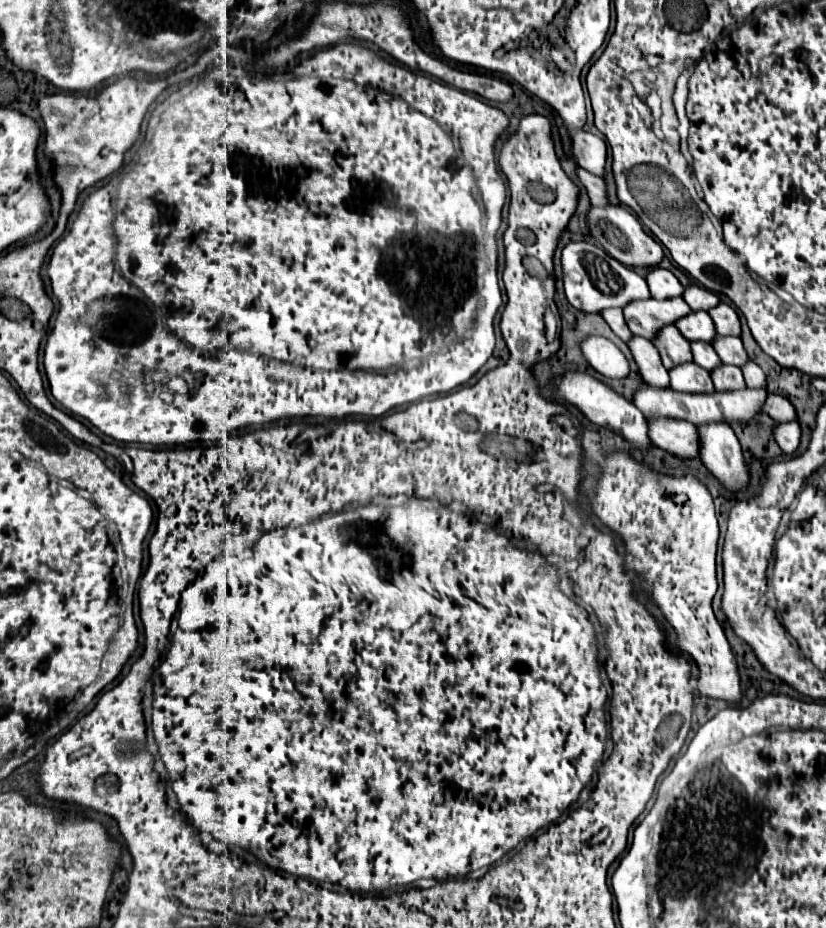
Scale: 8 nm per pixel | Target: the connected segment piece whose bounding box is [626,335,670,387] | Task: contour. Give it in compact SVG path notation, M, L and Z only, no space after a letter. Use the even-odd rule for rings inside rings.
M632 335L626 345L628 345L628 349L630 349L630 353L632 353L632 357L640 369L640 375L644 377L646 383L658 385L658 387L670 385L668 371L666 371L666 367L662 367L660 355L650 341L646 341L638 335Z

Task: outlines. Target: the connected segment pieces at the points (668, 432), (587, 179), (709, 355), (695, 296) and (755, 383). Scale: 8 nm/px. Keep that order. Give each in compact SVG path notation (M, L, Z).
M646 417L648 437L654 445L682 457L698 457L698 433L692 423L672 417Z
M576 165L576 175L580 179L580 183L584 185L592 205L606 205L608 199L606 199L606 185L604 185L604 179L602 177L596 177L596 175L590 175L590 171L582 169Z
M690 343L690 349L692 349L692 357L694 361L704 367L706 371L712 371L714 367L720 365L720 359L716 355L716 351L712 349L710 343Z
M698 283L686 285L682 297L684 297L684 301L686 301L692 309L704 309L704 311L708 311L708 309L712 309L712 307L716 307L716 305L720 303L718 295L714 295L712 291L708 291L706 287L702 287L702 285L698 285Z
M746 361L742 365L742 373L744 373L746 385L750 385L750 387L764 387L766 389L766 375L754 361Z

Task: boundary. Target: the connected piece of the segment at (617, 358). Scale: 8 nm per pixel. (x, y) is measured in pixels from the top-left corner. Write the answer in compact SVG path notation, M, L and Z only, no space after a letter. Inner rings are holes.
M588 335L580 341L580 349L588 365L594 367L604 377L620 379L620 377L626 377L630 371L624 353L606 337Z

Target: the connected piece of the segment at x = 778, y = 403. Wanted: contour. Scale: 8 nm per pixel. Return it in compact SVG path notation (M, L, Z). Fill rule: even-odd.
M768 393L764 405L760 407L760 411L768 417L772 417L774 421L790 421L790 419L796 419L796 411L792 407L792 403L786 399L786 397L780 397L780 395L774 395L774 393Z

